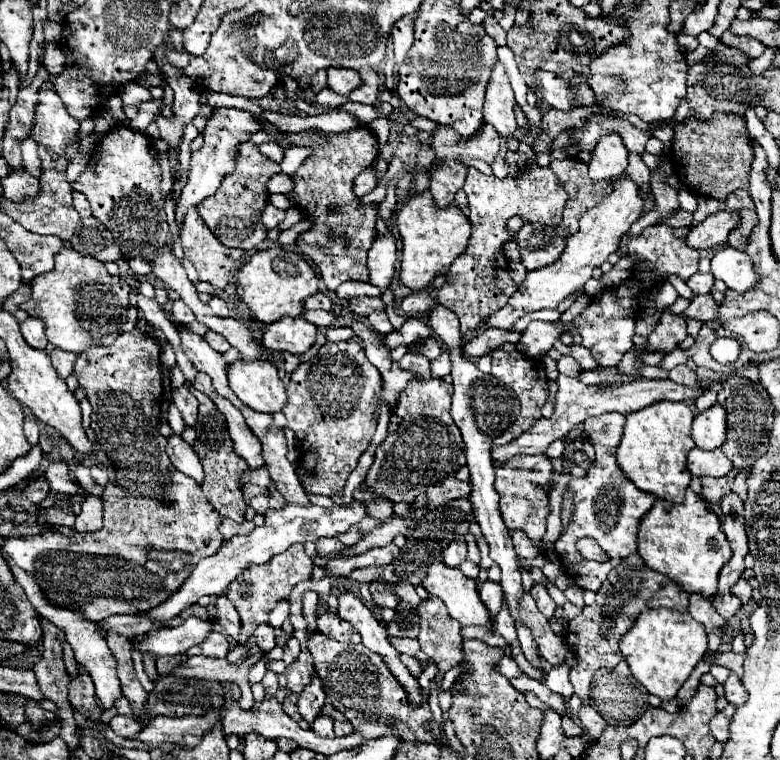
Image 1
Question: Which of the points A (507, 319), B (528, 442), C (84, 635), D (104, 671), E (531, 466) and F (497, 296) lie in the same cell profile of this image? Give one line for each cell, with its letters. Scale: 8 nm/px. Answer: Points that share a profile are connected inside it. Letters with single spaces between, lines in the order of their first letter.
A
B
C D
E
F

